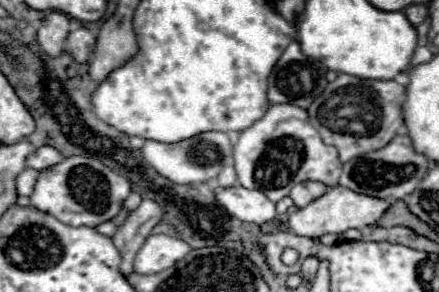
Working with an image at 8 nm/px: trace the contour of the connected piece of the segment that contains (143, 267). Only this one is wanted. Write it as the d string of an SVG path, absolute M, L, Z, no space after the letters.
M149 235L137 253L135 271L143 275L165 271L177 263L177 259L183 259L189 251L191 247L181 239L169 235Z

